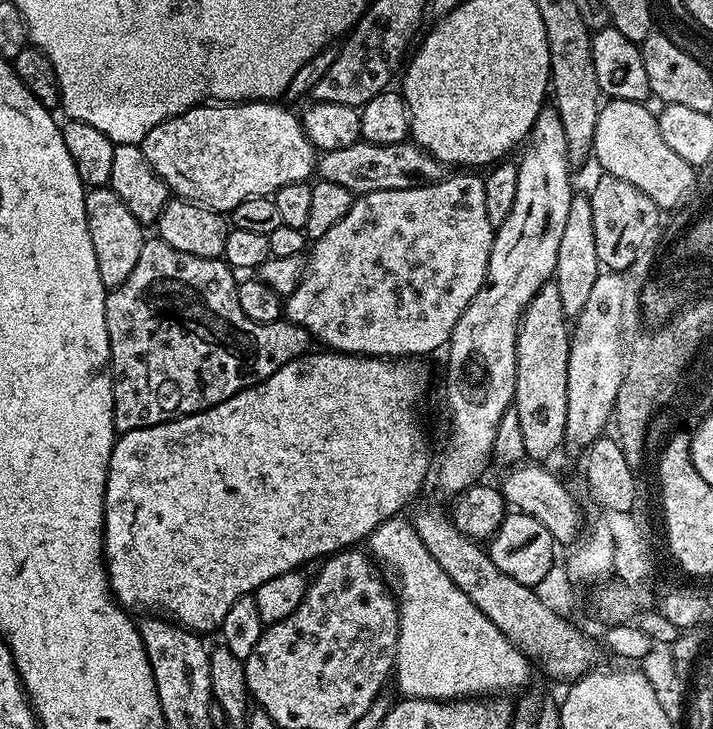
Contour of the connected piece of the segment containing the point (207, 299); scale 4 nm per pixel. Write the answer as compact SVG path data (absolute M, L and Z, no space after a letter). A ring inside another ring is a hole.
M145 239L142 254L138 254L138 266L134 266L130 278L106 295L106 330L112 355L110 371L117 433L165 424L177 416L213 408L215 404L226 402L226 398L270 378L274 370L282 370L286 362L309 351L310 337L305 328L287 322L255 324L246 318L242 306L238 306L238 280L232 276L235 276L233 269L223 259L198 258L174 250L174 246L162 239Z

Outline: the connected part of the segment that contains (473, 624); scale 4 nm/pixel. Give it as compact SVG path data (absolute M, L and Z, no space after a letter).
M399 515L382 522L368 535L366 548L372 559L379 562L390 577L400 609L394 684L396 680L401 697L409 700L488 698L493 694L512 694L508 692L527 682L529 657L515 648L506 634L502 634L502 630L498 630L498 626L494 626L494 622L490 622L490 618L486 618L486 614L482 614L482 610L478 610L478 606L474 606L474 602L470 602L470 598L462 594L458 586L454 586L446 570L434 562L430 550L426 550L422 538L418 538L411 519Z

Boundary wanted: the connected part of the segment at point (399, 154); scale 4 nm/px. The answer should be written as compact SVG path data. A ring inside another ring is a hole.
M411 142L403 144L366 144L346 146L342 150L330 150L318 160L319 179L338 182L353 194L363 194L374 190L406 190L417 188L419 184L436 184L445 179L446 165L426 150Z

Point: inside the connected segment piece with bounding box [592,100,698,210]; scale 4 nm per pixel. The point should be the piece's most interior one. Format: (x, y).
(628, 143)

